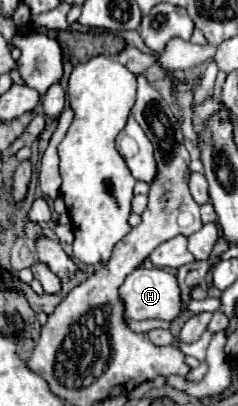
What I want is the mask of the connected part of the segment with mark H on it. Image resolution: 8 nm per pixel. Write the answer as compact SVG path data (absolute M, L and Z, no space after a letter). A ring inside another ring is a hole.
M136 268L124 284L120 286L120 298L126 306L126 316L130 320L146 320L146 318L162 318L162 320L176 320L182 312L182 296L178 288L176 274L162 270L162 268Z

